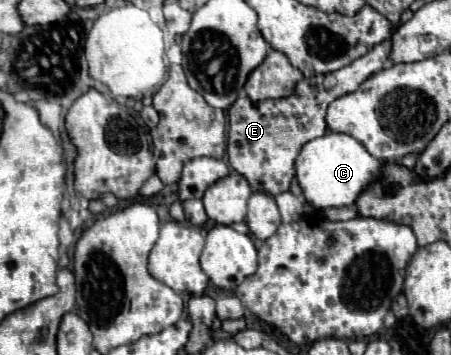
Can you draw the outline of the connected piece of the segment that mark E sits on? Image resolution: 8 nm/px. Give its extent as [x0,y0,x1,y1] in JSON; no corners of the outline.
[228,40,392,194]

